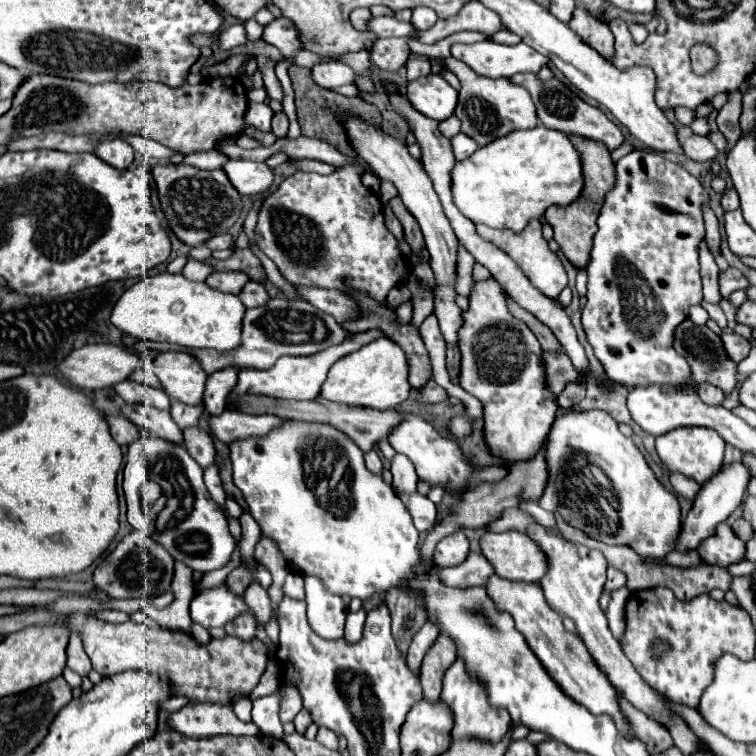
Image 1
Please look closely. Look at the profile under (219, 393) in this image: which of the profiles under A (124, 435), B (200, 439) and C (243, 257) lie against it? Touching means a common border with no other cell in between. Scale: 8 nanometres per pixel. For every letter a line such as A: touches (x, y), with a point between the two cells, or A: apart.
A: apart
B: apart
C: apart

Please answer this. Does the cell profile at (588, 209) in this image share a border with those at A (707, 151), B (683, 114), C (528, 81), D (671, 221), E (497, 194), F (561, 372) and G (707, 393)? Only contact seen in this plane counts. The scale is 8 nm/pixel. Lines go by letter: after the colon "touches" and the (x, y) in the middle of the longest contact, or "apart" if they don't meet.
A: apart
B: apart
C: touches (594, 140)
D: touches (599, 215)
E: touches (583, 179)
F: apart
G: apart

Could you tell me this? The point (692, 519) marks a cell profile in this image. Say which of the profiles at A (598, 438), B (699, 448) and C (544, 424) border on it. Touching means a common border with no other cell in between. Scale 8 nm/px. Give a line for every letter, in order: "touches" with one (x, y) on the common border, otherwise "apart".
A: touches (678, 535)
B: touches (710, 477)
C: apart

